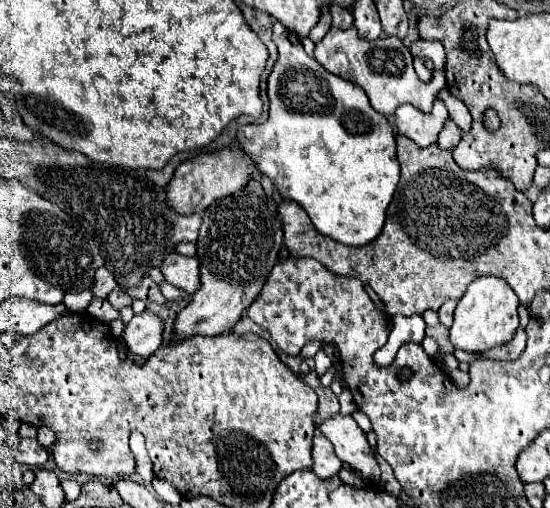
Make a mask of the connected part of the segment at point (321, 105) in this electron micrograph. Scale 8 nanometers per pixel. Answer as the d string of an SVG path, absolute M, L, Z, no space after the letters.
M279 21L273 23L273 41L279 47L279 59L269 75L269 119L265 123L241 127L237 141L251 155L257 169L269 175L279 195L297 201L307 211L319 233L343 245L367 245L381 233L387 205L399 181L395 131L387 117L369 105L359 85L321 69L321 65L303 51L297 35L287 31Z

